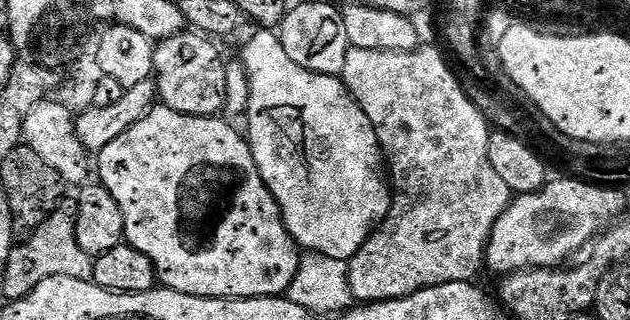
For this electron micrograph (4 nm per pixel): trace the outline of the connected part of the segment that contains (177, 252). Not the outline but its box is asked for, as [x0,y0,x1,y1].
[98,105,300,299]

